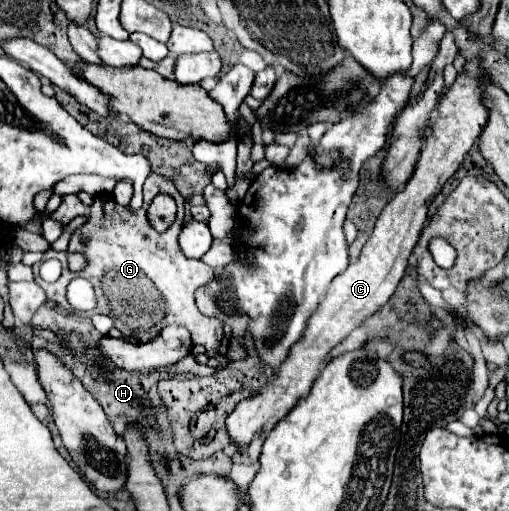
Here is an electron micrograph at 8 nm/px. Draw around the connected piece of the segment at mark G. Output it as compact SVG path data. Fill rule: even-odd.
M149 176L143 184L141 210L133 210L129 206L123 208L113 198L105 198L105 196L97 196L91 206L85 206L75 194L69 194L63 198L61 206L53 212L51 218L67 226L77 216L87 216L87 222L77 230L77 234L71 236L67 252L83 252L89 264L83 272L73 274L67 268L67 252L49 254L49 258L61 260L63 274L55 284L47 284L39 278L39 272L35 272L37 274L35 280L47 292L47 298L57 302L65 310L71 310L65 298L67 284L75 276L87 278L97 294L95 312L109 314L115 320L115 328L123 336L149 340L151 336L159 334L159 330L165 324L181 324L191 332L195 344L203 344L207 348L207 354L215 356L215 348L223 338L223 324L217 322L215 318L205 318L195 306L195 290L203 284L209 284L209 280L213 280L215 274L213 268L205 266L201 260L191 260L183 256L177 244L177 236L183 228L183 216L185 216L185 198L179 194L179 190L163 178ZM157 194L169 194L177 204L177 218L163 234L151 228L147 220L147 208ZM81 234L87 242L83 242Z

